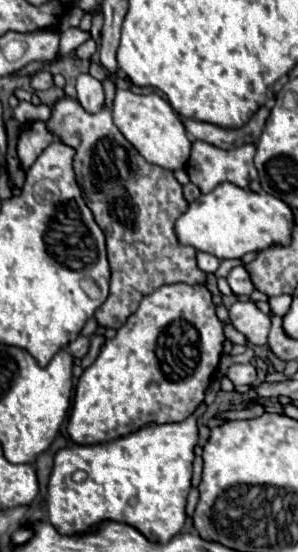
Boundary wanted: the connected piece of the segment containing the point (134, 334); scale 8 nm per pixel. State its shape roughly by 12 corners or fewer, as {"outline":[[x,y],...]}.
{"outline":[[205,286],[143,298],[81,374],[75,444],[183,422],[219,366]]}

